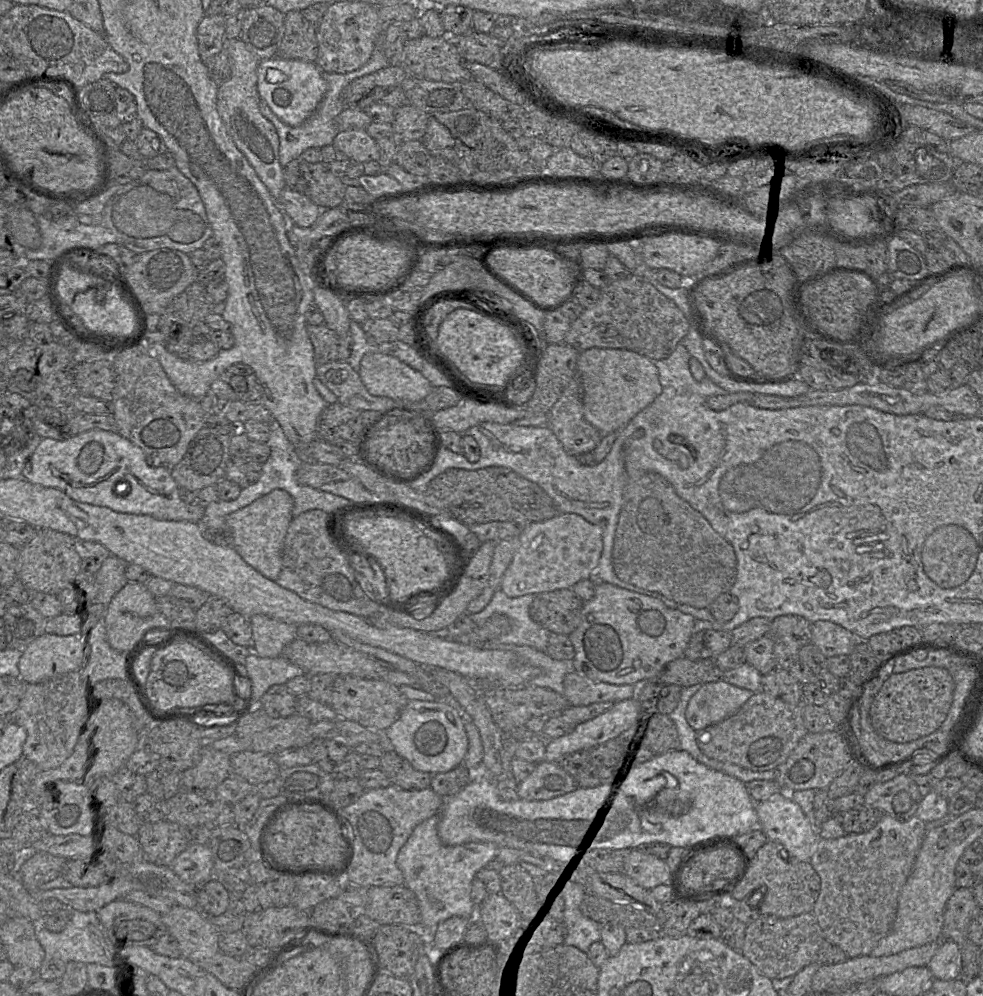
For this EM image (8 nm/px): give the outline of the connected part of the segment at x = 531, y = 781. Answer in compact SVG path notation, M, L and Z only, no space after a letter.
M541 760L525 779L517 782L517 796L528 801L548 800L578 787L573 776L563 771L557 762Z

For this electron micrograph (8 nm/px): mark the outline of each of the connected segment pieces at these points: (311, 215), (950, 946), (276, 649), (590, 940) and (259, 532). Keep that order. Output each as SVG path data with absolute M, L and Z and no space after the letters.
M287 186L280 193L279 205L290 224L303 228L312 226L322 212L308 197Z
M942 941L927 965L935 979L955 980L960 977L960 946L953 941Z
M262 614L253 615L249 620L253 636L252 651L260 657L281 656L284 648L297 638L297 625Z
M560 880L558 892L562 895L563 924L566 928L564 944L587 953L590 946L601 939L601 925L584 916L580 910L583 896L590 893Z
M275 489L250 505L227 516L228 543L240 556L270 580L276 581L282 568L285 536L291 520L294 500L281 489Z

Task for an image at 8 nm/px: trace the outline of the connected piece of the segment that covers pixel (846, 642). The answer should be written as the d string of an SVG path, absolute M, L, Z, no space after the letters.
M831 621L811 623L811 639L813 644L826 657L850 655L856 645L856 635L846 628Z

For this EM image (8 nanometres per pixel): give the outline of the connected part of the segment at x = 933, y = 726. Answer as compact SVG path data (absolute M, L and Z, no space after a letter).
M924 667L892 673L882 684L870 707L873 729L886 740L905 743L936 731L945 720L954 696L954 681L947 669Z

